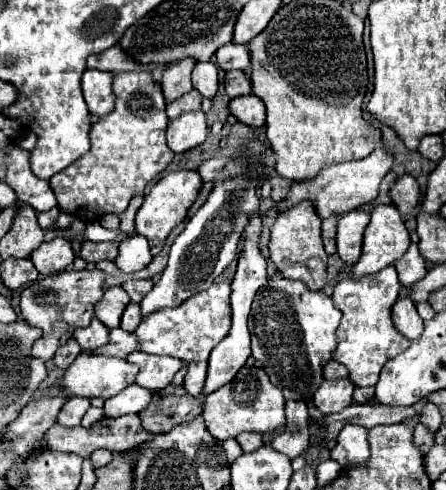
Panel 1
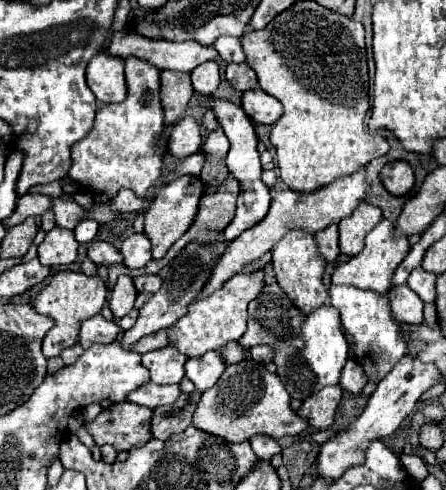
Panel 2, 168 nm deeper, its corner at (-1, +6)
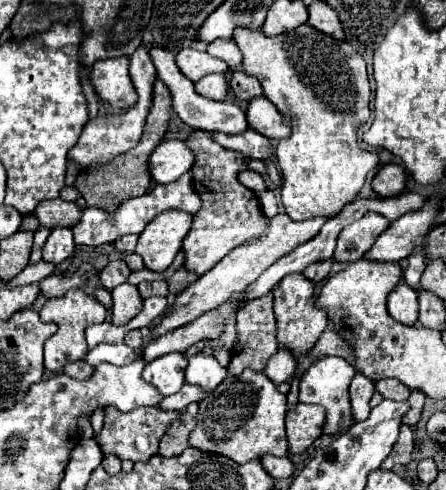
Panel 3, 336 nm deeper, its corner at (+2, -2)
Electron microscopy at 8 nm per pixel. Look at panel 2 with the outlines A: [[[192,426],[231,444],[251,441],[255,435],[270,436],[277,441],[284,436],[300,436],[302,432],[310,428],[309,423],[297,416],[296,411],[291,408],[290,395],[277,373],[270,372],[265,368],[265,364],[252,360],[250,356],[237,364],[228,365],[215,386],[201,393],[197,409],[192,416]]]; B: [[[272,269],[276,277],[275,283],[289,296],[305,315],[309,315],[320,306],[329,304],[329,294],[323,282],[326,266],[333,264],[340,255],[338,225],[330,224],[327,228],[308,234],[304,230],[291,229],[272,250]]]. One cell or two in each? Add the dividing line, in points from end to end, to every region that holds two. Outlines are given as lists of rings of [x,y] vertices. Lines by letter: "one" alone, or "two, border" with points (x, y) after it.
A: one
B: two, border (314, 234), (317, 252), (327, 264)

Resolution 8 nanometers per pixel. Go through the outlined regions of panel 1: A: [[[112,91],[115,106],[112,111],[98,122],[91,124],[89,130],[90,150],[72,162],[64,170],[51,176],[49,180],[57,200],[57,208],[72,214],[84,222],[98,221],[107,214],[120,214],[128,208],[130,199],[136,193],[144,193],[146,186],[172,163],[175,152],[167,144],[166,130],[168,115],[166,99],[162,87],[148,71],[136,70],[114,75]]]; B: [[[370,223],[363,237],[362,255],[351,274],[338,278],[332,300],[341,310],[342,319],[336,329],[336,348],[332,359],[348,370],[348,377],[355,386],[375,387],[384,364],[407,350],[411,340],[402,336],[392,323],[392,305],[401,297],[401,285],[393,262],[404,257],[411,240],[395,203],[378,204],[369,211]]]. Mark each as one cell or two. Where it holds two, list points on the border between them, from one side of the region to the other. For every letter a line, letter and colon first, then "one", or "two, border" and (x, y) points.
A: one
B: two, border (392, 265), (386, 265), (382, 269), (366, 275), (355, 276), (350, 274)

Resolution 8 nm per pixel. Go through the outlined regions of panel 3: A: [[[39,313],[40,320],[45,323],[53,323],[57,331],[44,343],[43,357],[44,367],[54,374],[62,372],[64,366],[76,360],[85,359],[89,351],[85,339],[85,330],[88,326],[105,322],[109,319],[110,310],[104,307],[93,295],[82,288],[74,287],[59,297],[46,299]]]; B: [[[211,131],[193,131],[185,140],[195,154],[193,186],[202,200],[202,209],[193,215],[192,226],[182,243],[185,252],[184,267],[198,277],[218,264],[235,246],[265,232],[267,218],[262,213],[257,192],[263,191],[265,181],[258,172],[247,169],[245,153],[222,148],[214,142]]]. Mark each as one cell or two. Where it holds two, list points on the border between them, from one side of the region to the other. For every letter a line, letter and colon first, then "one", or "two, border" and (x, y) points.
A: one
B: two, border (246, 169), (243, 168), (237, 174), (237, 178), (256, 192)

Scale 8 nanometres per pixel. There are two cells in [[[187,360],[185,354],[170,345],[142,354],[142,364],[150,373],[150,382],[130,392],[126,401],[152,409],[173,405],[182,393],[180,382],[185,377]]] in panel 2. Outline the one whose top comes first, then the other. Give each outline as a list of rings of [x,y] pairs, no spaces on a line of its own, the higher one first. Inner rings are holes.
[[[170,345],[142,354],[142,364],[150,373],[150,381],[157,385],[180,384],[185,377],[187,360],[185,354]]]
[[[152,381],[130,392],[126,401],[145,406],[146,408],[158,408],[158,406],[170,406],[180,398],[182,393],[180,384],[157,385]]]

